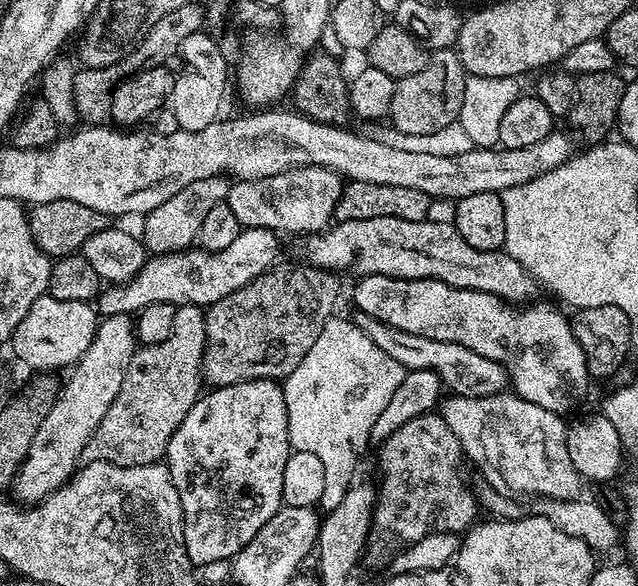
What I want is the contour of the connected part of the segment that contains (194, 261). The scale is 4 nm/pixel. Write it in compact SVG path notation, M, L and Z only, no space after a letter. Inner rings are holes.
M241 229L238 240L228 245L225 250L201 250L189 248L173 254L152 256L128 282L112 284L101 289L98 295L98 310L101 315L135 315L150 304L165 302L171 306L213 306L222 296L246 288L251 280L273 269L277 263L279 235L268 229Z

